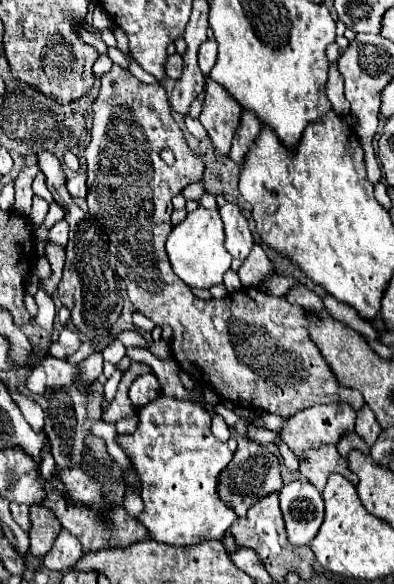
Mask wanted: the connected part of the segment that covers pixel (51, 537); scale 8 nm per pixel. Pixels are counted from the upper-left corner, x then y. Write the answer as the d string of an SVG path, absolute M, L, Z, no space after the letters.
M30 506L32 514L32 530L30 530L30 552L34 556L44 556L56 542L56 534L60 534L62 524L58 522L56 514L46 506Z

